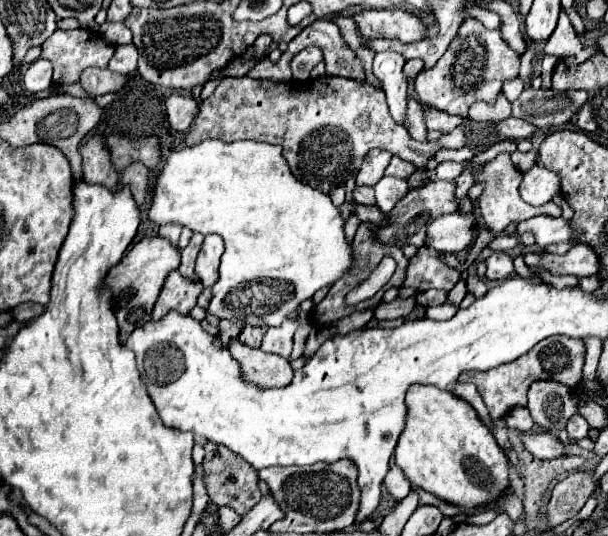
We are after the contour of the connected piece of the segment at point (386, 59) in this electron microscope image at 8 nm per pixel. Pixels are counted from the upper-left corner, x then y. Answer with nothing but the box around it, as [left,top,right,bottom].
[373,52,407,124]

